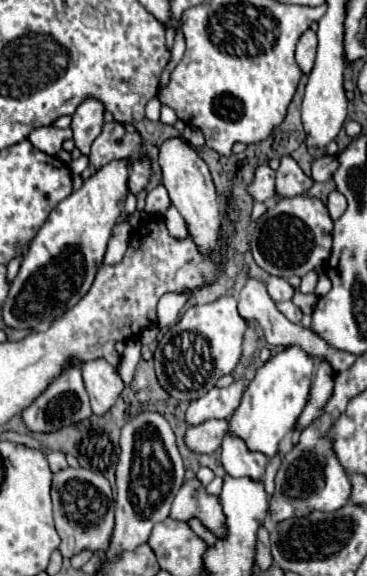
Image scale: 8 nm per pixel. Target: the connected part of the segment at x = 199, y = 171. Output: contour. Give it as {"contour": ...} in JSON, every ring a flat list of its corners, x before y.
{"contour":[[173,137,173,139,163,141,163,145,159,147,159,165,163,171,163,185,171,197,171,203,183,215,183,219,189,227,189,233,193,235,193,241,199,245,199,251,207,253,207,251,215,249,219,243,219,237,221,237,223,205,215,191,207,163,199,157,199,153,195,149,191,149,191,145,185,139]]}

